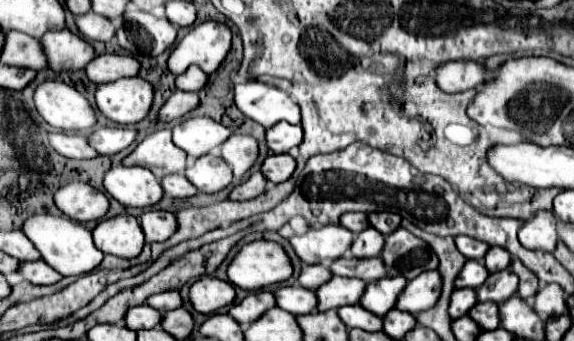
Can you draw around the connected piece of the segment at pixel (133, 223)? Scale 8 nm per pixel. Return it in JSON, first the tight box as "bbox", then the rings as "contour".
{"bbox":[93,215,145,259],"contour":[[[117,215],[103,219],[93,229],[93,239],[97,249],[121,259],[133,259],[141,253],[145,245],[145,235],[139,221],[131,215]]]}

